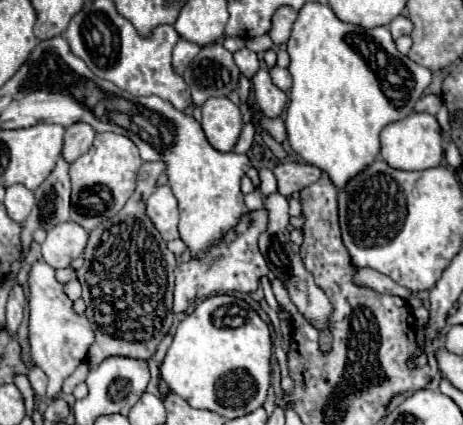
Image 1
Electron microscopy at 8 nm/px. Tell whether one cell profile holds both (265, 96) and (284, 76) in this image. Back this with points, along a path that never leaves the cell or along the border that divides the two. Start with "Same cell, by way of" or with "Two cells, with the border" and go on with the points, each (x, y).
Two cells, with the border (269, 69), (270, 76), (272, 77), (274, 84), (278, 86), (280, 90), (288, 92)

